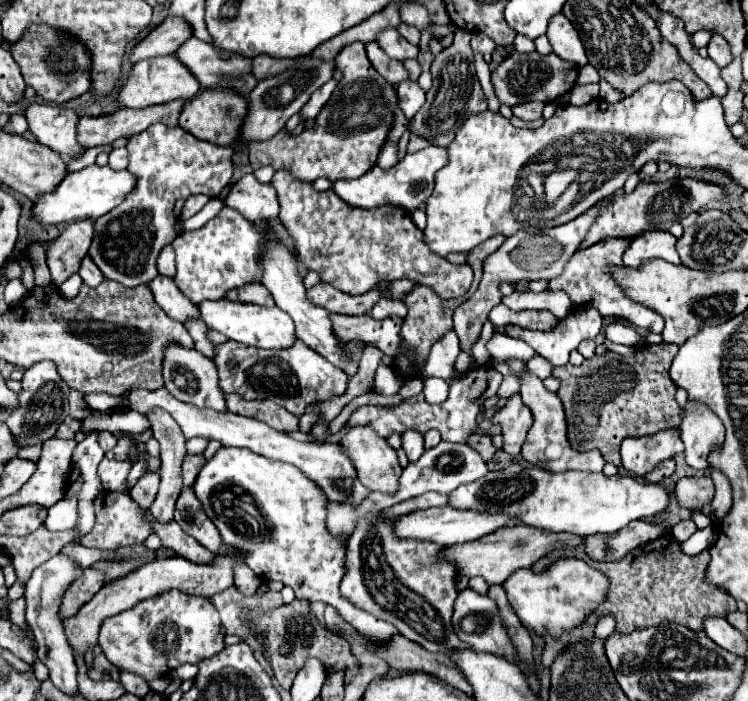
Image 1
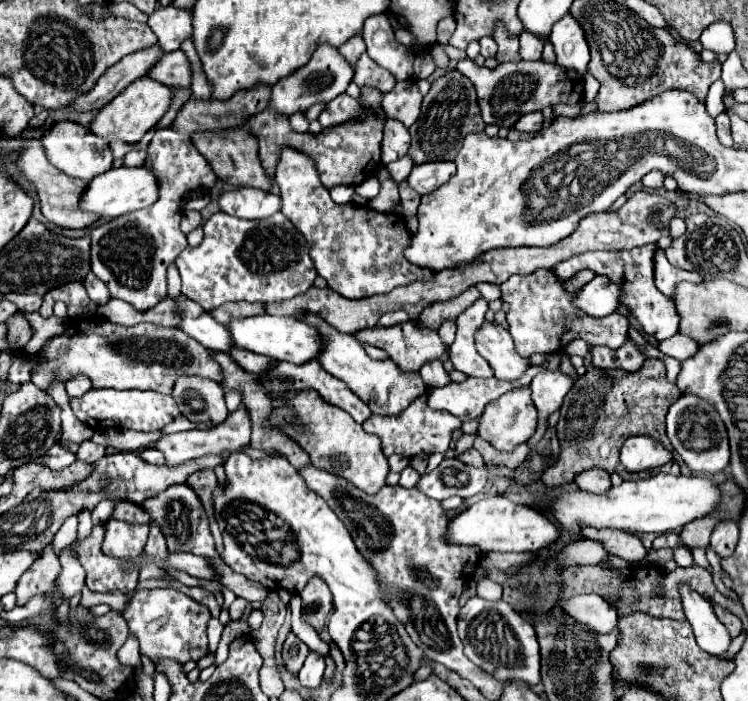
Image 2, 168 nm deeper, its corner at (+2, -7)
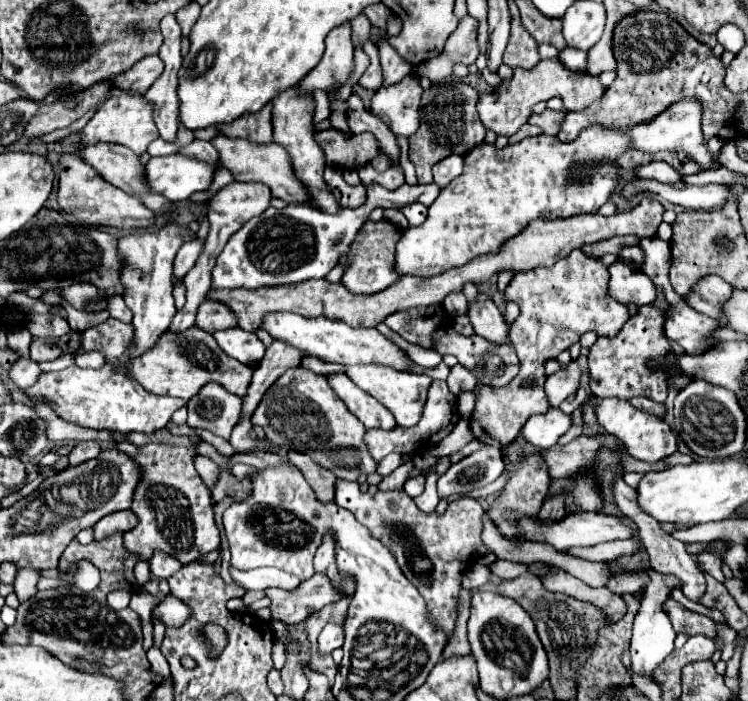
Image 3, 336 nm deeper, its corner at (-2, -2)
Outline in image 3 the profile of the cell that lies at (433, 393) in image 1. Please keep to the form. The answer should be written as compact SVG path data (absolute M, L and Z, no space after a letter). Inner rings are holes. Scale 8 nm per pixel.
M464 391L464 393L458 397L456 405L458 405L458 411L460 411L462 417L470 419L470 415L472 415L472 411L474 411L474 399L476 399L476 393L474 393L474 391Z

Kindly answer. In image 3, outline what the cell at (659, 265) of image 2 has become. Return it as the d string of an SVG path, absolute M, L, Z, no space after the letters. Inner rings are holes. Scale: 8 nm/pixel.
M708 275L688 295L688 303L698 313L704 313L720 323L726 323L726 317L722 315L724 313L722 307L730 297L732 297L732 287L724 279L718 279L716 275Z

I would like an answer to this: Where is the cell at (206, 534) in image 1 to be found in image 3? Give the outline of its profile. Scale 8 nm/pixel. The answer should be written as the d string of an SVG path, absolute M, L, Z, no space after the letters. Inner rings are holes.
M190 435L190 439L194 443L190 447L146 443L132 457L142 469L130 507L138 517L138 525L124 533L124 547L128 553L138 555L140 561L148 561L154 551L164 551L174 555L182 565L188 565L200 555L220 547L220 531L214 523L212 503L208 501L210 491L194 469L194 457L198 455L196 445L202 439L198 435Z

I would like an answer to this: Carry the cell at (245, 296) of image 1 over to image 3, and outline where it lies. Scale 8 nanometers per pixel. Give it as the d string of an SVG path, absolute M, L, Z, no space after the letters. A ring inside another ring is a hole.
M206 299L198 307L194 327L202 329L206 333L216 333L216 331L230 329L230 327L236 327L236 325L234 325L234 315L230 315L226 311L226 307L222 307L222 303Z

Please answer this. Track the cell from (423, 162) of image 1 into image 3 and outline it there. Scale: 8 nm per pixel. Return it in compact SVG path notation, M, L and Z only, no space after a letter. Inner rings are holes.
M450 155L450 157L442 159L432 169L434 183L438 183L440 187L446 187L452 179L462 175L462 167L464 167L464 155Z

